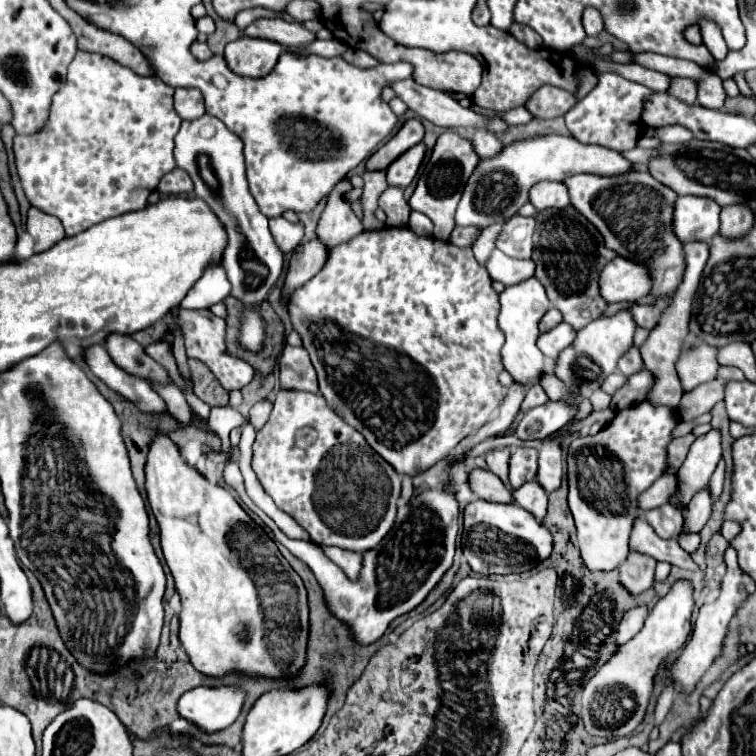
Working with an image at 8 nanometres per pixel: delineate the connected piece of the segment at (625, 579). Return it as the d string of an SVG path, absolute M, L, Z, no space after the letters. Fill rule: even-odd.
M630 551L628 559L620 567L620 581L632 593L638 595L654 585L656 559L638 551Z

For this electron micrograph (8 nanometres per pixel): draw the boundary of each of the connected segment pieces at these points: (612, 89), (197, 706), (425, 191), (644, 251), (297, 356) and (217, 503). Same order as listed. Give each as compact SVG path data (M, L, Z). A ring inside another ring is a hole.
M612 73L598 75L598 85L564 115L566 127L570 135L582 143L596 143L612 147L614 151L630 151L636 147L638 139L644 133L644 123L640 113L644 111L644 103L650 95L652 91L648 87L628 81L620 75Z
M194 687L186 691L178 701L178 713L184 719L190 719L204 733L214 733L230 723L242 711L246 691L242 687Z
M444 131L438 137L436 147L432 151L432 157L430 157L428 165L424 165L424 171L418 179L418 185L408 201L411 209L416 209L432 219L436 239L444 239L444 241L450 239L450 233L456 227L454 213L456 213L458 201L464 193L466 181L470 179L470 175L478 167L478 163L480 163L480 157L476 155L472 141L460 137L454 131Z
M632 171L618 177L570 175L564 179L570 205L580 211L604 235L608 247L628 259L640 259L652 267L656 279L652 295L672 295L684 273L682 243L672 235L672 203L676 193L656 181L650 173Z
M286 345L280 357L280 385L282 389L298 389L318 393L318 381L308 351Z
M164 431L152 435L144 473L148 501L160 527L160 547L182 601L180 641L190 663L212 677L222 677L232 671L268 677L296 675L304 665L302 657L308 639L306 589L276 543L250 519L232 493L210 483L196 467L188 465L178 445Z

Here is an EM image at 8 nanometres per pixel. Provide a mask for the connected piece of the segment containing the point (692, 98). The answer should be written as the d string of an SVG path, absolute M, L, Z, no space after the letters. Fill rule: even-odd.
M674 77L670 79L670 87L668 93L676 99L680 99L686 105L694 105L696 103L696 81L688 78ZM676 89L676 91L674 91ZM680 93L680 95L678 95Z

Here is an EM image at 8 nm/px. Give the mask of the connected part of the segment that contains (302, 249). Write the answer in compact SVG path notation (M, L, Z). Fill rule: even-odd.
M312 239L308 243L302 243L292 259L290 259L290 267L288 267L288 275L282 287L282 305L288 307L288 299L292 297L292 293L302 287L304 283L308 283L326 263L328 259L328 251L324 249L324 245L318 239Z

